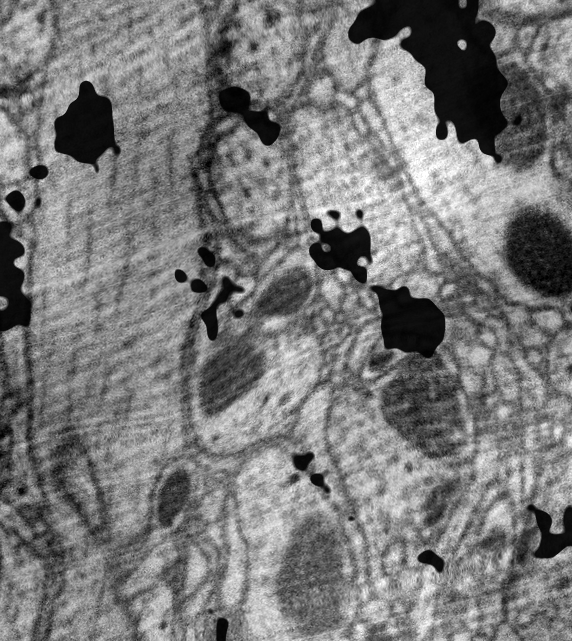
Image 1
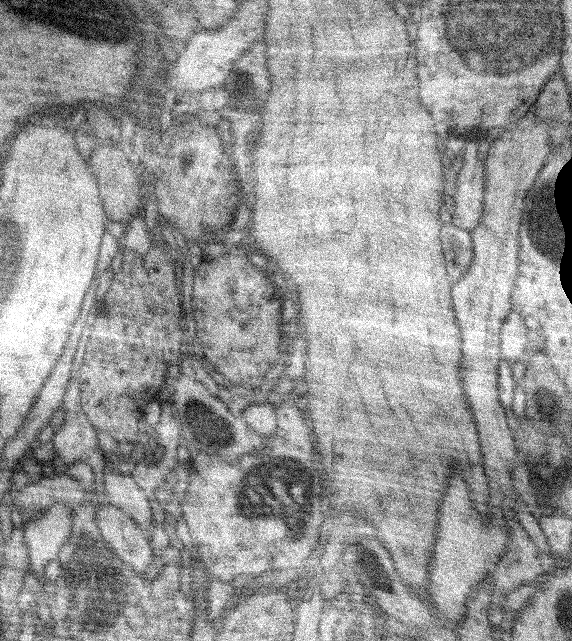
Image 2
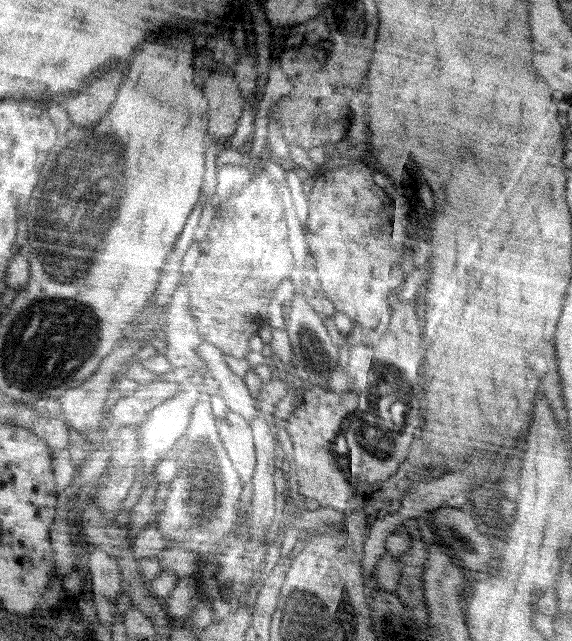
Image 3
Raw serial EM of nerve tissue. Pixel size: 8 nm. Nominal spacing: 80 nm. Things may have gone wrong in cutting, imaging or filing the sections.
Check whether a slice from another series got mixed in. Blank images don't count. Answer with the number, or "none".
none

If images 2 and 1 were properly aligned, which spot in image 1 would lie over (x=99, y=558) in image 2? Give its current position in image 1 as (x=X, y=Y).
(x=414, y=372)

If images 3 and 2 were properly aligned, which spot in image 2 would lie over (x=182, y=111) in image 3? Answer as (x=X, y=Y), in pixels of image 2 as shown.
(x=74, y=177)

